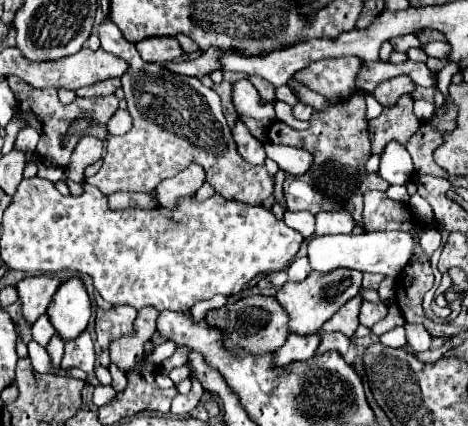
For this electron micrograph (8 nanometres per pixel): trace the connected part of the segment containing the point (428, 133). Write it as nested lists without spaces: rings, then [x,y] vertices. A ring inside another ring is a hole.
[[[421,123],[421,127],[411,135],[411,155],[415,163],[413,181],[421,175],[435,175],[435,177],[449,177],[433,159],[433,151],[441,145],[441,135],[433,129],[431,123]]]

